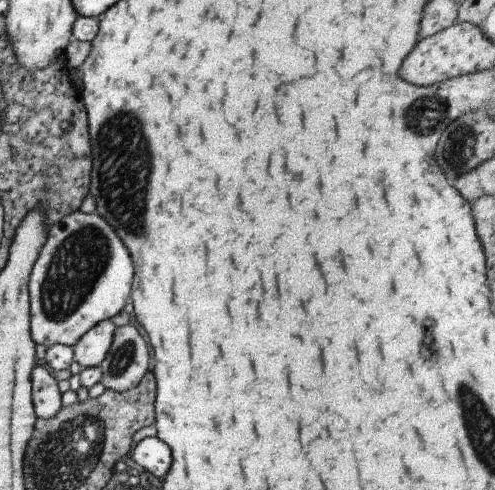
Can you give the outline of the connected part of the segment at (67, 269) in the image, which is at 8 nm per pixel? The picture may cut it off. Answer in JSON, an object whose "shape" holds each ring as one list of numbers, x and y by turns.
{"shape":[[78,210,49,227,46,243,29,277,30,327,35,344,52,347,56,344,73,346,97,323,122,311,132,289,134,267,128,249,118,239,111,225,96,212,85,214]]}

